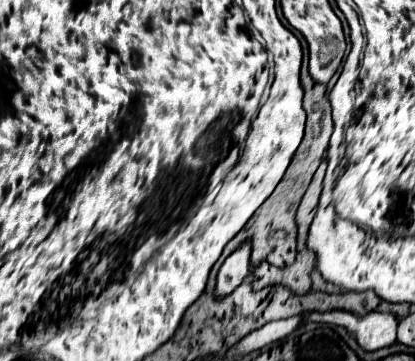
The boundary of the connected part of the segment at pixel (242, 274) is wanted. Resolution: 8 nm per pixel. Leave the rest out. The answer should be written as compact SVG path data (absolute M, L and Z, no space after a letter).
M239 246L233 250L233 254L227 256L223 262L219 276L217 276L217 296L229 294L233 288L237 288L249 274L249 258L247 258L247 246Z

